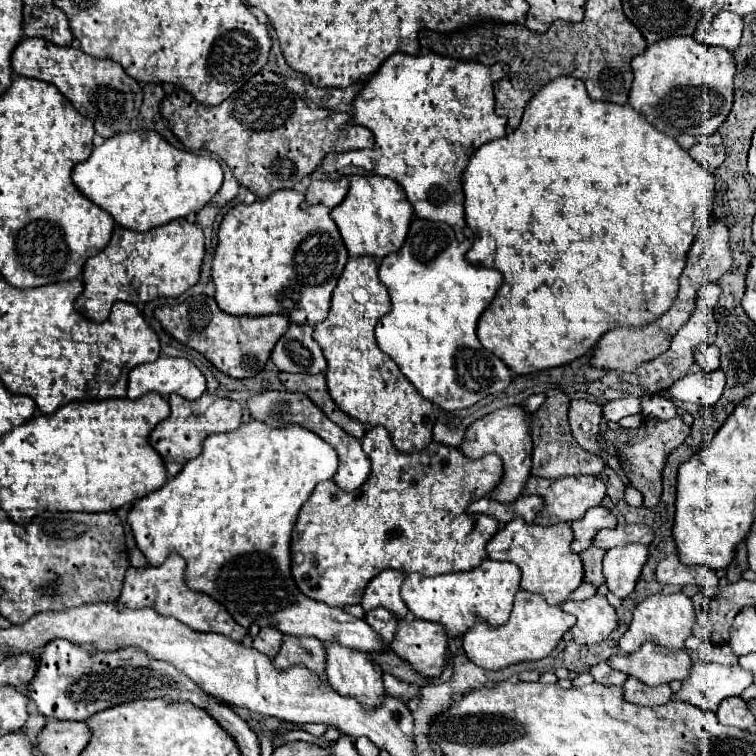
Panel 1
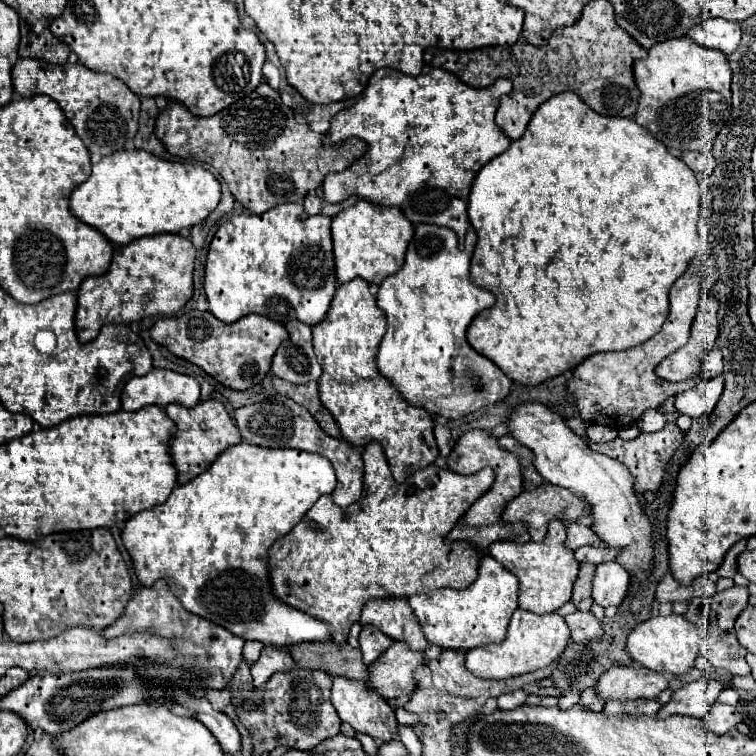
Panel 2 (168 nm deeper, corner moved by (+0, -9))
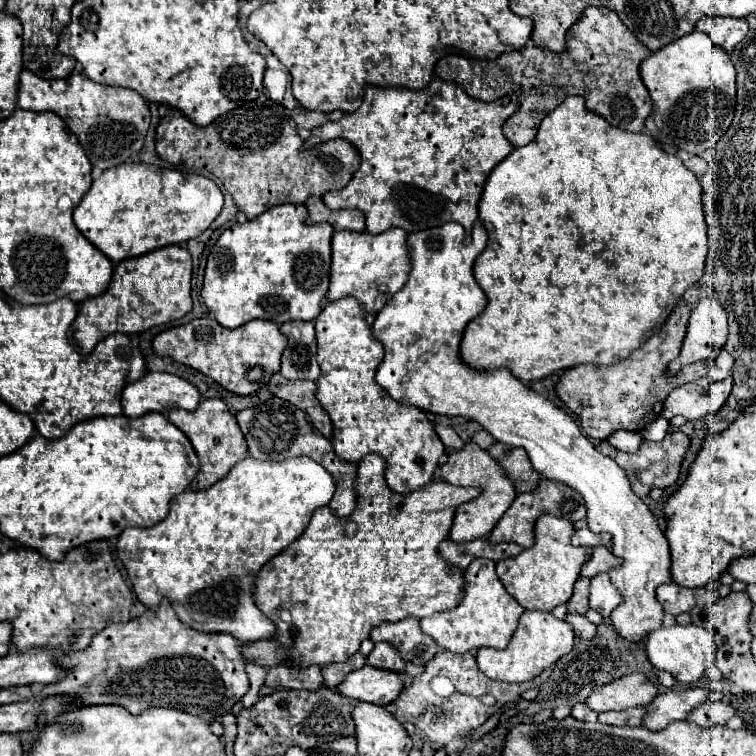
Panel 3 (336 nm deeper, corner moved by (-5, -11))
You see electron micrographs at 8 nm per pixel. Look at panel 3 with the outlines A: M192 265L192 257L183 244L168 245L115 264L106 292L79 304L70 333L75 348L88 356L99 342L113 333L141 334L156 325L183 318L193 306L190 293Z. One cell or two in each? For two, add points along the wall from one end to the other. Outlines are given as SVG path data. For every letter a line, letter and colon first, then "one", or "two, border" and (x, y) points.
A: one

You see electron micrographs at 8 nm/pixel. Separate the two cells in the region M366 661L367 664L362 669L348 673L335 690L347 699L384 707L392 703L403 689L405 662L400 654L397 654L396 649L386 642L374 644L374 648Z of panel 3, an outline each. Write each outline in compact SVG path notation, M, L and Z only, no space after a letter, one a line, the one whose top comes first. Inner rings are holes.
M380 642L374 644L374 648L366 658L366 661L370 667L394 671L397 674L405 674L405 662L390 643Z
M365 664L362 669L348 673L335 690L347 699L384 707L398 697L403 689L404 678L405 674Z

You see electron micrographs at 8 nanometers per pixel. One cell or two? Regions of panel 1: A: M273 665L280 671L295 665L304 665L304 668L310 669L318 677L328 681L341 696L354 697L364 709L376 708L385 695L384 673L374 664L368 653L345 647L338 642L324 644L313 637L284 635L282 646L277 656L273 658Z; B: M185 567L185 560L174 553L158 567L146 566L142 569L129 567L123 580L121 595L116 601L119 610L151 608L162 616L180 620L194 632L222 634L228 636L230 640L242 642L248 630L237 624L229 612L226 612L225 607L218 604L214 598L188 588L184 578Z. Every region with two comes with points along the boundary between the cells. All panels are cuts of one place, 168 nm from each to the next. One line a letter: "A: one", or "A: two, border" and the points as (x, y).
A: two, border (325, 644), (325, 661), (324, 678)
B: one

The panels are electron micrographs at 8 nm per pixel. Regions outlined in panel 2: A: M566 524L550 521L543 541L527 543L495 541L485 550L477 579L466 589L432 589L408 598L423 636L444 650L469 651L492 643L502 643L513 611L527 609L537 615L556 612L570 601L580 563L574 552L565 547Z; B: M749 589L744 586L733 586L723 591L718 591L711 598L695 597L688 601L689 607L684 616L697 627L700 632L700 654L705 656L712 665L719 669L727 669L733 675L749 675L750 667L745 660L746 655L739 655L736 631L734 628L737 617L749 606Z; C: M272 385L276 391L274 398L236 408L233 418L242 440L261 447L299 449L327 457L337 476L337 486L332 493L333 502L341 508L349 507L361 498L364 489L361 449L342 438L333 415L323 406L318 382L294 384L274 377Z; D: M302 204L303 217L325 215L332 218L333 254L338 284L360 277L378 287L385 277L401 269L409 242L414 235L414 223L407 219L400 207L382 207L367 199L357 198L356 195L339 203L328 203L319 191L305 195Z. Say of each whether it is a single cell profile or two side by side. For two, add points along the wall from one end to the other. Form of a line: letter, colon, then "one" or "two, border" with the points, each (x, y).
A: two, border (485, 553), (490, 554), (518, 581), (518, 607)
B: one
C: two, border (276, 394), (285, 395), (300, 404), (329, 435), (341, 438)
D: two, border (358, 198), (345, 208), (331, 217)

